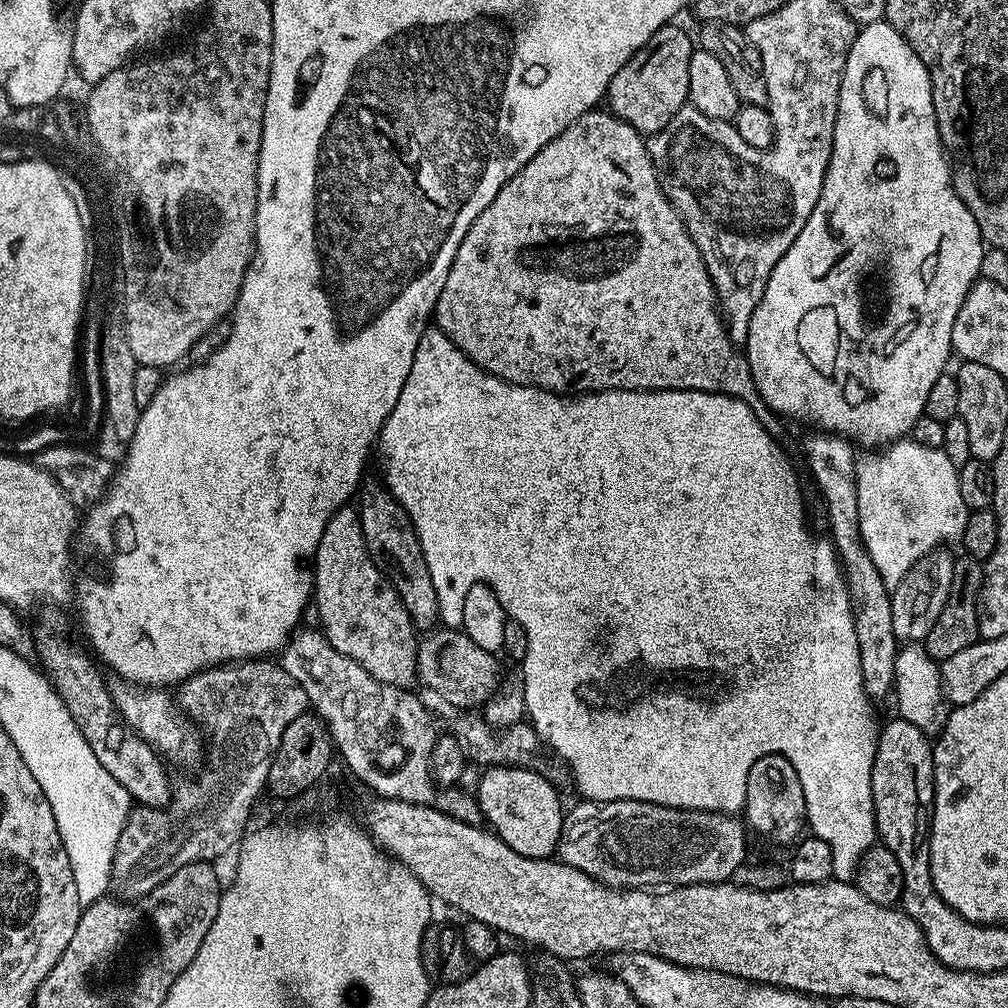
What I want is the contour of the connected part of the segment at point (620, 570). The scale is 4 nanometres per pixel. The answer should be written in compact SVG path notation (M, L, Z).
M430 326L430 327L428 327L428 329L427 329L427 330L426 330L426 331L424 331L424 333L423 333L423 334L422 334L422 338L421 338L421 339L420 339L420 341L419 341L419 342L418 342L418 350L417 350L417 351L416 351L416 353L415 353L415 354L414 354L414 366L410 366L410 374L409 374L409 375L408 375L408 377L407 377L407 378L406 378L406 386L402 386L402 394L398 394L398 402L394 402L394 410L393 410L393 411L392 411L392 413L391 413L391 414L390 414L390 418L386 418L386 422L385 422L385 423L384 423L384 425L383 425L383 426L382 426L382 430L381 430L381 431L380 431L380 438L379 438L379 441L378 441L378 456L379 456L379 452L380 452L380 468L381 468L381 470L382 470L382 471L384 471L384 476L383 476L383 475L382 475L382 483L383 483L383 485L384 485L384 487L385 487L385 488L387 488L387 489L388 489L388 491L389 491L389 492L391 492L391 494L392 494L392 496L393 496L393 497L394 497L394 498L395 498L395 500L397 500L397 502L398 502L398 503L399 503L399 504L400 504L400 505L402 505L402 506L403 506L403 507L404 507L404 509L405 509L405 510L406 510L406 514L407 514L407 515L408 515L408 516L409 516L409 518L410 518L410 519L412 519L412 525L413 525L413 526L415 526L415 527L416 527L416 533L417 533L417 534L418 534L418 542L419 542L419 543L420 543L420 545L421 545L421 546L422 546L422 554L423 554L423 555L424 555L424 557L425 557L425 558L426 558L426 566L430 566L430 578L434 578L434 590L435 590L435 591L436 591L436 593L437 593L437 594L438 594L438 602L439 602L439 603L440 603L440 614L441 614L441 617L444 617L444 618L447 618L447 616L448 616L448 615L450 615L450 614L451 614L451 612L452 612L452 615L453 615L453 612L454 612L454 600L453 600L453 604L452 604L452 576L465 576L465 578L466 578L466 579L465 579L465 581L468 581L468 582L479 582L479 583L481 583L481 584L488 584L488 585L490 585L490 586L491 586L491 587L492 587L492 589L493 589L493 590L494 590L494 594L498 594L498 602L502 602L502 606L503 606L503 607L504 607L504 610L505 610L505 612L507 612L507 613L508 613L508 618L509 618L509 620L516 620L516 621L517 621L517 622L518 622L518 623L520 623L520 624L521 624L521 626L522 626L522 630L524 630L524 631L525 631L525 634L526 634L526 656L525 656L525 658L524 658L524 660L523 660L523 661L522 661L522 667L524 667L524 680L523 680L523 679L522 679L522 687L523 687L523 690L524 690L524 710L525 710L525 713L526 713L526 716L527 716L527 719L528 719L528 720L529 720L529 721L530 721L530 723L531 723L531 724L532 724L532 725L533 725L533 726L534 726L534 730L535 730L535 731L536 731L536 733L538 733L538 735L540 735L540 743L541 743L541 744L543 744L543 745L545 745L545 746L547 746L547 747L548 747L548 748L549 748L549 749L551 749L551 751L552 751L552 748L553 748L553 750L554 750L554 751L556 751L556 752L557 752L557 754L556 754L556 753L555 753L555 755L556 755L556 756L557 756L557 757L559 757L559 759L560 759L560 760L561 760L561 761L563 761L563 760L562 760L562 759L564 759L564 760L565 760L565 762L566 762L566 763L568 763L568 768L569 768L569 770L570 770L570 771L572 771L572 776L573 776L573 778L574 778L574 779L576 779L576 788L577 788L577 790L578 790L578 791L580 791L580 792L581 792L581 793L580 793L580 794L579 794L579 795L580 795L580 796L581 796L581 797L583 797L583 799L586 799L586 800L598 800L598 801L601 801L601 802L603 802L603 801L606 801L606 800L645 800L645 801L646 801L646 802L650 802L650 803L651 803L651 804L657 804L657 805L658 805L658 806L666 806L666 807L667 807L667 808L685 808L685 809L686 809L686 810L687 810L687 812L723 812L723 813L725 813L725 814L736 814L736 813L739 813L739 812L740 812L740 811L741 811L741 809L743 809L743 806L744 806L744 799L745 799L745 798L746 798L746 778L747 778L747 777L748 777L748 768L749 768L749 767L750 767L750 766L754 766L754 762L758 762L758 758L762 758L762 757L763 757L763 756L770 756L770 755L773 755L773 754L775 754L775 755L777 755L777 756L784 756L784 757L785 757L785 758L787 758L787 760L788 760L788 761L789 761L789 762L790 762L790 766L794 766L794 770L798 770L798 782L802 782L802 794L803 794L803 795L804 795L804 797L805 797L805 798L806 798L806 813L807 813L807 812L808 812L808 811L810 811L810 809L811 809L811 808L820 808L820 800L836 800L836 796L820 796L820 792L836 792L836 776L840 776L840 772L844 772L844 776L848 776L848 780L852 780L852 784L856 784L856 796L860 796L860 792L872 792L872 757L873 757L873 756L875 756L875 755L876 755L876 742L877 742L877 739L878 739L878 724L875 724L875 722L874 722L874 721L872 721L872 712L871 712L871 710L870 710L870 709L868 709L868 707L870 707L870 701L869 701L869 698L868 698L868 695L866 695L866 694L865 694L865 692L864 692L864 682L863 682L863 680L862 680L862 670L861 670L861 669L860 669L860 659L859 659L859 658L858 658L858 634L857 634L857 633L856 633L856 617L855 617L855 616L853 616L853 614L852 614L852 598L851 598L851 596L849 596L849 594L848 594L848 582L847 582L847 580L845 580L845 579L844 579L844 573L843 573L843 571L842 571L842 565L841 565L841 563L840 563L840 561L839 561L839 559L838 559L838 557L837 557L837 554L836 554L836 550L835 550L835 547L834 547L834 545L833 545L833 543L832 543L832 541L831 541L831 539L829 539L829 537L828 537L828 536L827 536L827 535L824 535L824 536L820 536L820 537L816 537L816 536L815 536L815 534L814 534L814 533L812 533L812 532L811 532L811 530L810 530L810 529L808 529L808 516L807 516L807 514L806 514L806 513L804 513L804 492L803 492L803 490L802 490L802 489L800 489L800 476L799 476L799 474L798 474L798 473L796 473L796 468L795 468L795 466L794 466L794 465L792 465L792 460L791 460L791 458L790 458L790 457L788 457L788 456L787 456L787 454L786 454L786 453L784 453L784 448L783 448L783 446L782 446L782 445L784 445L784 444L783 444L783 443L781 443L781 441L780 441L780 440L779 440L779 439L776 439L776 438L774 438L774 437L771 437L771 436L770 436L770 434L769 434L769 433L768 433L768 432L767 432L767 430L765 430L765 429L764 429L764 428L763 428L763 426L762 426L762 423L761 423L761 422L760 422L760 421L759 421L759 419L758 419L758 417L756 417L756 416L755 416L755 414L754 414L754 410L753 410L753 409L752 409L752 408L751 408L751 407L750 407L750 406L746 406L746 402L742 402L742 401L741 401L741 400L739 400L739 399L738 399L738 398L730 398L730 397L729 397L729 396L723 396L723 395L722 395L722 394L718 394L718 393L717 393L717 392L695 392L695 391L694 391L694 390L670 390L670 389L669 389L669 388L666 388L666 389L663 389L663 390L637 390L637 391L634 391L634 392L625 392L625 391L624 391L624 389L622 389L622 388L614 388L614 389L612 389L612 391L610 391L610 392L590 392L590 393L587 393L587 394L576 394L576 395L573 395L573 396L571 396L571 395L568 395L568 394L561 394L561 393L559 393L559 392L547 392L547 391L546 391L546 390L542 390L542 389L541 389L541 388L532 388L532 387L530 387L530 385L529 385L529 384L511 384L511 383L510 383L510 382L509 382L509 380L503 380L503 379L502 379L502 378L498 378L498 377L497 377L497 376L495 376L495 375L494 375L494 374L490 374L490 373L489 373L489 372L487 372L487 371L486 371L486 370L482 370L482 369L481 369L481 368L480 368L480 367L478 367L478 365L476 365L476 364L475 364L475 362L474 362L474 361L472 361L472 360L471 360L471 359L470 359L470 358L469 358L469 357L468 357L468 356L467 356L467 355L466 355L466 354L462 354L462 350L458 350L458 349L457 349L457 348L456 348L456 347L455 347L455 346L454 346L454 342L450 342L450 338L446 338L446 334L445 334L445 333L444 333L444 332L441 332L441 331L440 331L440 329L439 329L439 328L437 328L437 327L435 327L435 326Z

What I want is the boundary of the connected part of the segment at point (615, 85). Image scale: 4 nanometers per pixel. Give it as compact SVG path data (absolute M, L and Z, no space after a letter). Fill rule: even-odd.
M675 23L666 24L644 43L614 74L608 87L607 107L612 115L626 121L635 132L653 134L662 130L681 107L688 104L690 58L694 40Z

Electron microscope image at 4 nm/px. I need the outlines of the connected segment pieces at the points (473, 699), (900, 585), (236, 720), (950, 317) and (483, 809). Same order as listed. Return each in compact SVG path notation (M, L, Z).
M441 627L432 630L428 636L416 646L416 674L419 683L425 684L436 696L441 696L456 710L476 710L492 697L492 693L501 687L500 664L491 652L482 650L482 646L474 646L463 630L451 632Z
M937 550L924 556L891 589L892 613L894 614L894 634L900 642L922 642L930 634L934 622L938 622L938 614L942 614L942 606L946 606L946 598L950 594L950 582L954 579L953 553Z
M268 658L238 660L231 664L218 664L215 668L206 668L202 672L196 672L189 680L185 680L183 684L179 685L177 692L180 693L175 693L174 699L180 711L193 724L198 726L199 731L203 735L204 732L208 735L208 769L197 780L188 780L185 784L177 783L174 788L172 801L169 802L167 808L133 807L132 813L128 816L126 826L122 830L122 838L118 840L118 850L116 851L114 866L112 867L111 883L111 887L113 889L116 888L117 893L115 892L115 895L128 902L141 896L150 895L159 884L166 882L166 878L170 878L170 874L178 874L178 870L182 870L182 866L190 866L194 862L216 862L219 856L226 855L232 847L233 851L241 843L242 837L249 827L247 824L248 819L252 816L252 806L255 804L256 799L259 798L260 791L262 793L265 791L268 783L272 759L282 742L282 730L286 730L286 726L290 726L290 722L294 722L294 718L298 718L309 707L306 690L302 690L302 686L298 686L298 682L294 682L294 678L290 678L290 674L286 674L286 670L282 670L279 663L273 662Z
M888 23L863 25L857 31L846 58L836 121L832 127L832 157L824 175L824 185L817 205L798 238L794 239L794 244L774 266L769 281L766 282L766 290L754 310L754 318L750 318L746 355L754 374L754 386L758 386L758 394L766 406L781 418L813 424L813 429L844 436L853 445L861 449L864 447L864 450L880 450L907 437L914 422L918 422L918 418L924 415L926 398L930 395L934 382L945 375L947 368L944 367L947 366L948 359L953 359L954 322L958 318L958 310L962 310L966 294L972 289L974 274L979 273L982 252L976 247L981 247L981 244L980 231L974 224L974 214L970 214L966 202L958 198L956 187L952 185L952 165L944 150L944 143L940 140L930 74L926 66L922 66L922 58L914 54L906 38L902 38L902 34L898 34L898 30L894 30Z
M509 764L488 766L481 772L484 773L480 776L480 785L474 788L474 795L480 803L480 814L487 827L498 838L502 838L510 850L526 858L549 859L555 853L566 815L565 809L560 809L557 785L547 780L541 772L529 768L512 768Z

